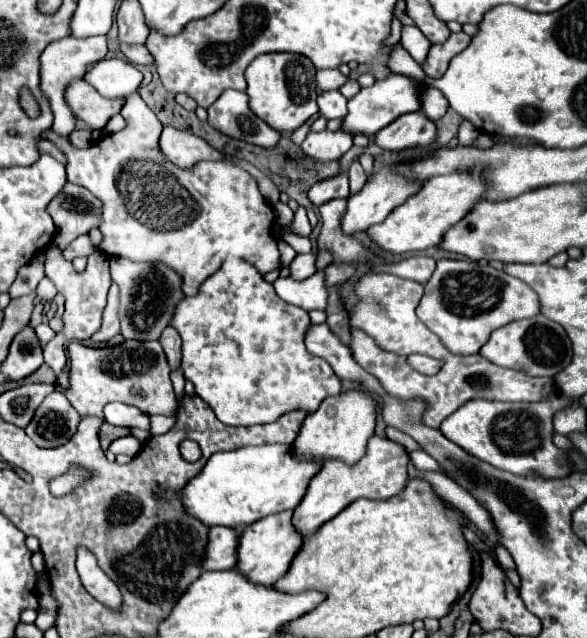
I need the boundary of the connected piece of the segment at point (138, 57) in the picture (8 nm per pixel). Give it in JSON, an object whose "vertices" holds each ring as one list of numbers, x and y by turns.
{"vertices":[[121,44,121,52,127,56,129,62,133,64,153,64,153,56,149,54,147,46,129,46,129,44]]}

